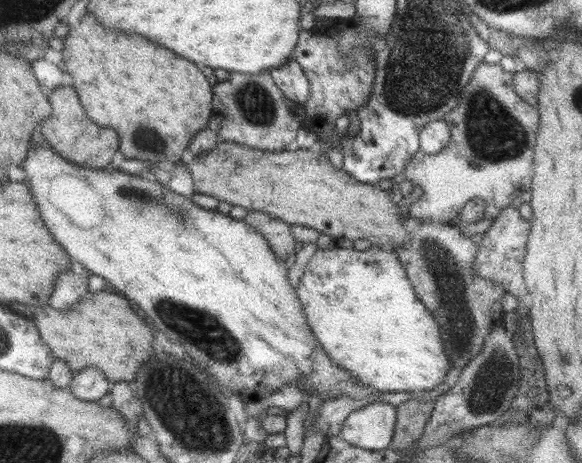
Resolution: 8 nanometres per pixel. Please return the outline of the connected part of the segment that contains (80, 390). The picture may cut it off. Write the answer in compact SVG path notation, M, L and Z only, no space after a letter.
M89 366L73 373L68 389L76 398L83 401L97 401L109 392L112 385L100 369Z

